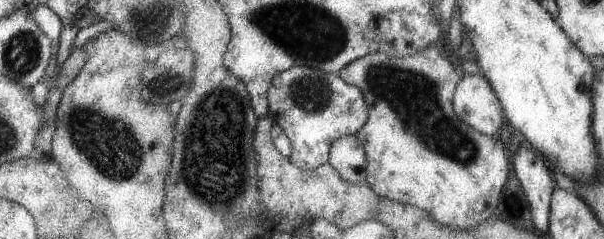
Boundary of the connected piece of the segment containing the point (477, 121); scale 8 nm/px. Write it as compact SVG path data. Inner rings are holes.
M464 74L453 91L453 111L466 125L484 135L498 135L500 123L505 119L500 100L484 76Z

